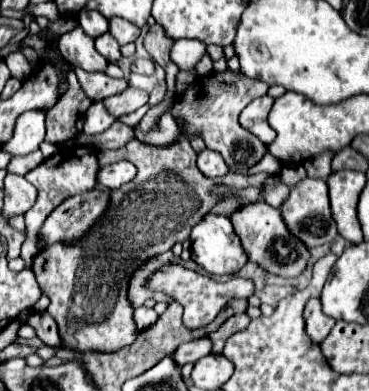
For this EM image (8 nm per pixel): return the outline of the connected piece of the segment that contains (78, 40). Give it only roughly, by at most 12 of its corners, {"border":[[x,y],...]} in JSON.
{"border":[[81,27],[57,43],[71,67],[105,71],[107,61]]}

